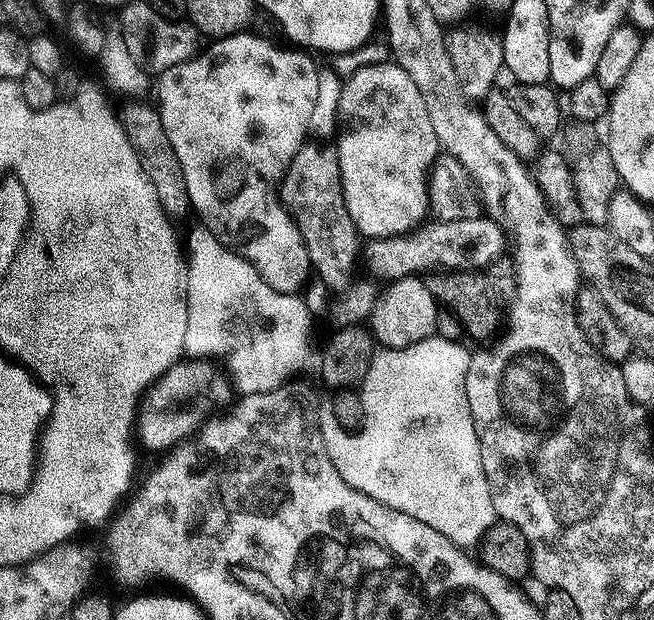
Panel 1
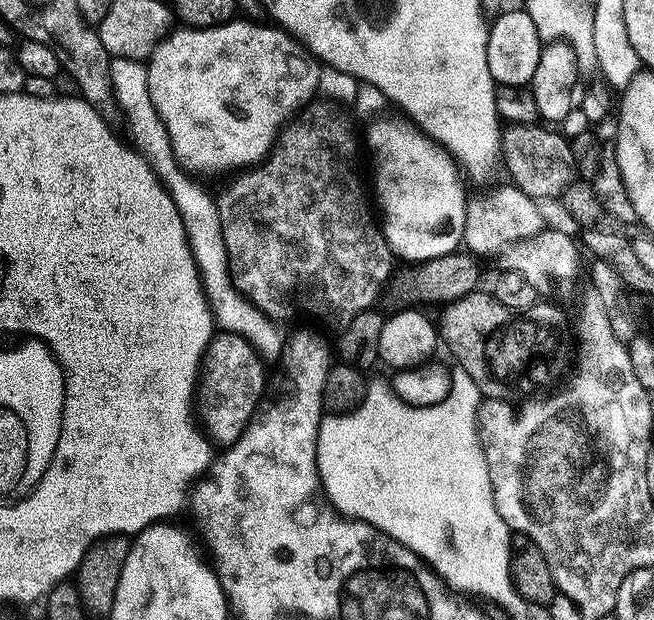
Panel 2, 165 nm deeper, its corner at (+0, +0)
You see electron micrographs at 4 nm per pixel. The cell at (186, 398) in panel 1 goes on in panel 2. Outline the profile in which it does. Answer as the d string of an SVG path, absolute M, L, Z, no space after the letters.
M223 330L213 335L200 361L194 393L194 416L209 441L227 446L246 430L266 391L264 367L265 361L248 340Z

